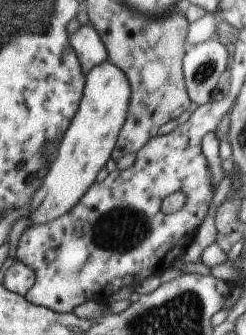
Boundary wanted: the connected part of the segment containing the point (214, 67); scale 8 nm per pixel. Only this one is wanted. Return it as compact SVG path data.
M217 36L188 48L183 63L184 79L194 105L204 105L212 100L211 94L227 68L227 56L229 51Z

